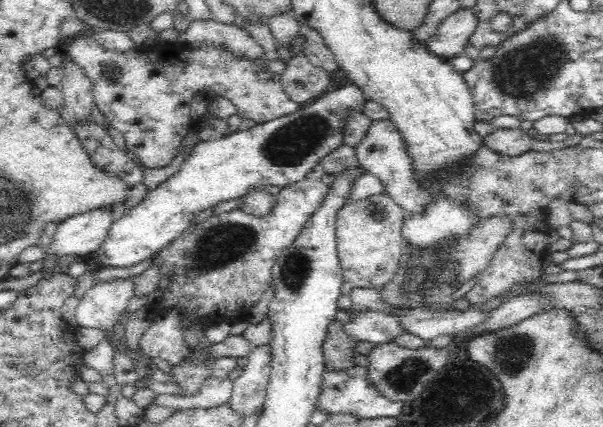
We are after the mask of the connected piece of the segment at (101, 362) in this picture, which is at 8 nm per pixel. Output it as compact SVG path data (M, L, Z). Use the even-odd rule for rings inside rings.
M104 338L100 344L84 354L83 363L90 368L94 368L100 374L103 381L110 387L111 395L118 398L121 396L121 390L114 377L113 358L114 350L112 350L110 342Z

